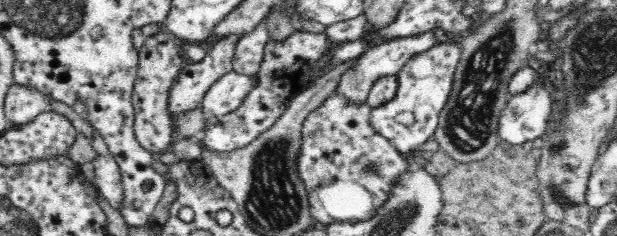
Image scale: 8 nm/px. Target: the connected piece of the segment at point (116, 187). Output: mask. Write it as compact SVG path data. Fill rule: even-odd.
M97 130L92 132L90 140L97 153L97 160L93 161L97 188L111 206L120 211L120 206L124 202L124 185L122 185L120 166L114 161L112 153Z

